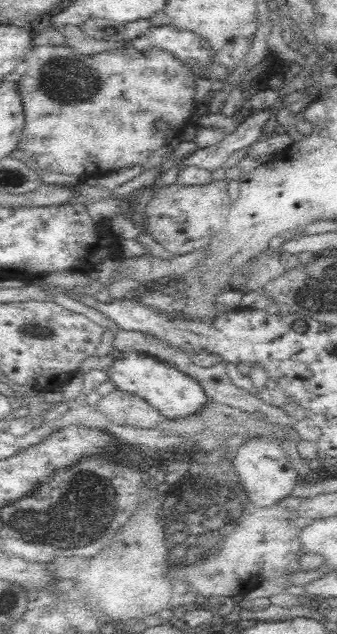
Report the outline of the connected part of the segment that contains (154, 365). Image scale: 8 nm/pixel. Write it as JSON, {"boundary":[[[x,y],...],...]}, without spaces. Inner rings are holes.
{"boundary":[[[114,348],[108,351],[107,355],[114,356],[114,358],[112,365],[103,371],[108,376],[108,381],[115,385],[115,389],[140,396],[157,408],[166,418],[186,418],[200,410],[208,401],[200,384],[195,382],[194,378],[180,372],[166,361],[138,350],[117,352]]]}

